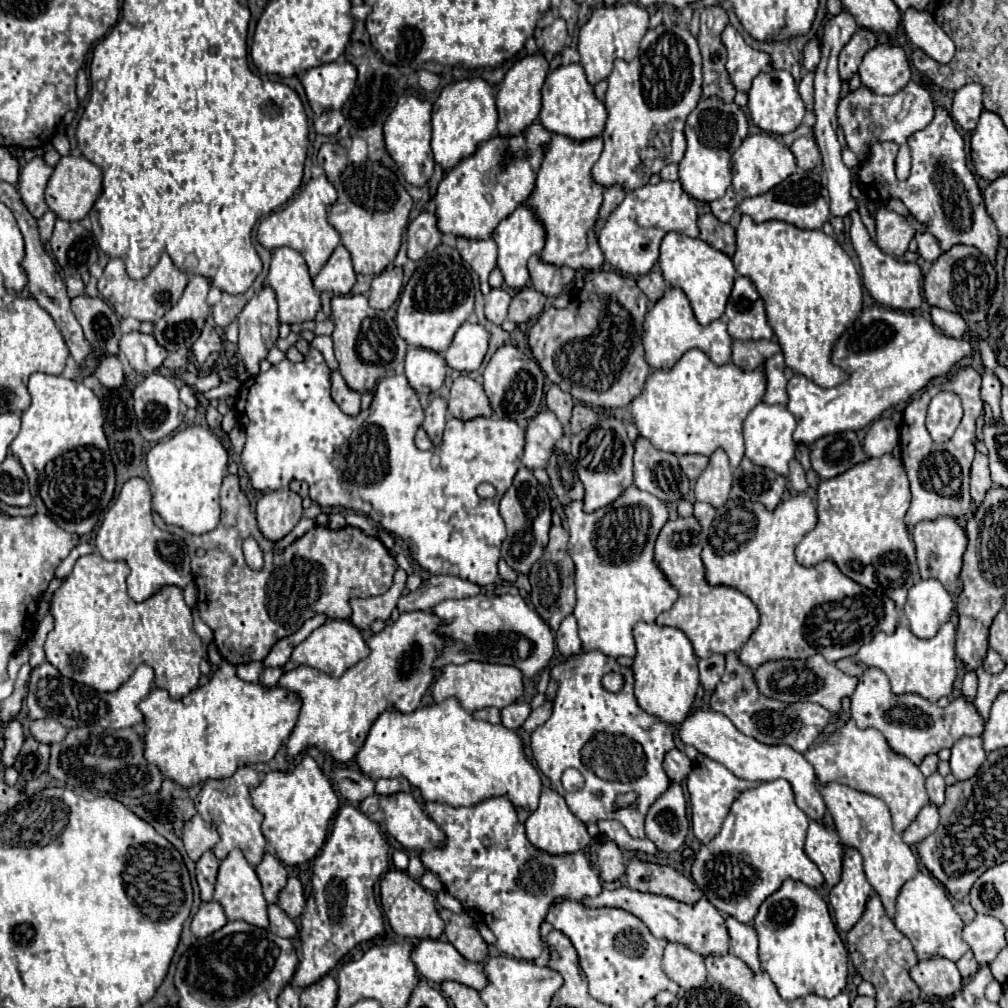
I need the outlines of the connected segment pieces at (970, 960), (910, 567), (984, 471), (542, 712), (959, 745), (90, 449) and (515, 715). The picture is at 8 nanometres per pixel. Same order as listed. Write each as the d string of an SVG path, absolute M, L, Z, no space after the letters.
M966 952L966 954L956 962L956 966L958 966L958 970L960 970L960 974L962 974L964 980L970 978L970 976L978 970L978 962L976 962L976 958L974 958L972 952Z
M892 452L880 458L868 458L848 468L840 476L822 480L818 486L818 524L796 546L796 560L804 566L814 566L820 560L832 560L848 578L870 590L884 592L890 600L894 600L896 608L900 610L904 606L906 592L914 584L914 576L918 572L914 542L904 522L908 506L910 506L910 488L906 480L906 470L900 456Z
M976 452L970 468L970 494L976 504L984 500L986 490L992 486L992 478L988 472L988 458L982 452Z
M545 702L538 708L532 710L530 714L530 718L524 722L524 726L522 728L526 728L528 732L532 732L532 730L536 729L536 726L543 724L550 717L552 713L552 702Z
M964 736L952 746L952 756L950 756L950 768L956 780L966 780L976 774L980 764L984 762L984 748L982 748L982 738L978 736Z
M44 372L30 376L28 392L32 396L32 404L26 412L22 412L22 428L10 444L10 450L30 478L30 494L36 510L68 532L88 534L114 496L114 464L110 460L108 440L102 428L102 404L84 382L66 376L50 376Z
M514 702L506 708L502 708L502 724L510 730L516 730L522 726L522 722L528 718L530 706L526 702Z

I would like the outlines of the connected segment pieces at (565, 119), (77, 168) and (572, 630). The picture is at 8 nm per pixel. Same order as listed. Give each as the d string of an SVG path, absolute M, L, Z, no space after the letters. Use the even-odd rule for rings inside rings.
M568 64L552 70L546 76L544 88L542 88L542 110L540 110L540 122L544 128L548 128L554 134L564 134L574 140L586 140L602 134L606 124L608 112L602 100L596 98L594 86L586 80L582 64Z
M62 156L58 160L58 164L54 166L54 172L48 180L46 204L62 220L70 220L70 222L82 220L90 212L92 204L96 202L100 188L102 188L102 170L96 164L92 164L84 156L78 156L78 158L76 156Z
M572 614L566 616L560 624L560 628L556 630L556 646L562 656L574 656L576 652L582 652L582 642L578 638L576 618Z

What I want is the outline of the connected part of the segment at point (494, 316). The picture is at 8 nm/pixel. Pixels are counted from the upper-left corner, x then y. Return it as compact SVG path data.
M500 286L500 288L492 288L490 294L486 294L486 318L502 324L506 320L508 314L508 304L510 304L510 294Z

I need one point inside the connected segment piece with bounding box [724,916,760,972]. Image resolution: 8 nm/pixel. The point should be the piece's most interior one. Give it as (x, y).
(743, 939)

